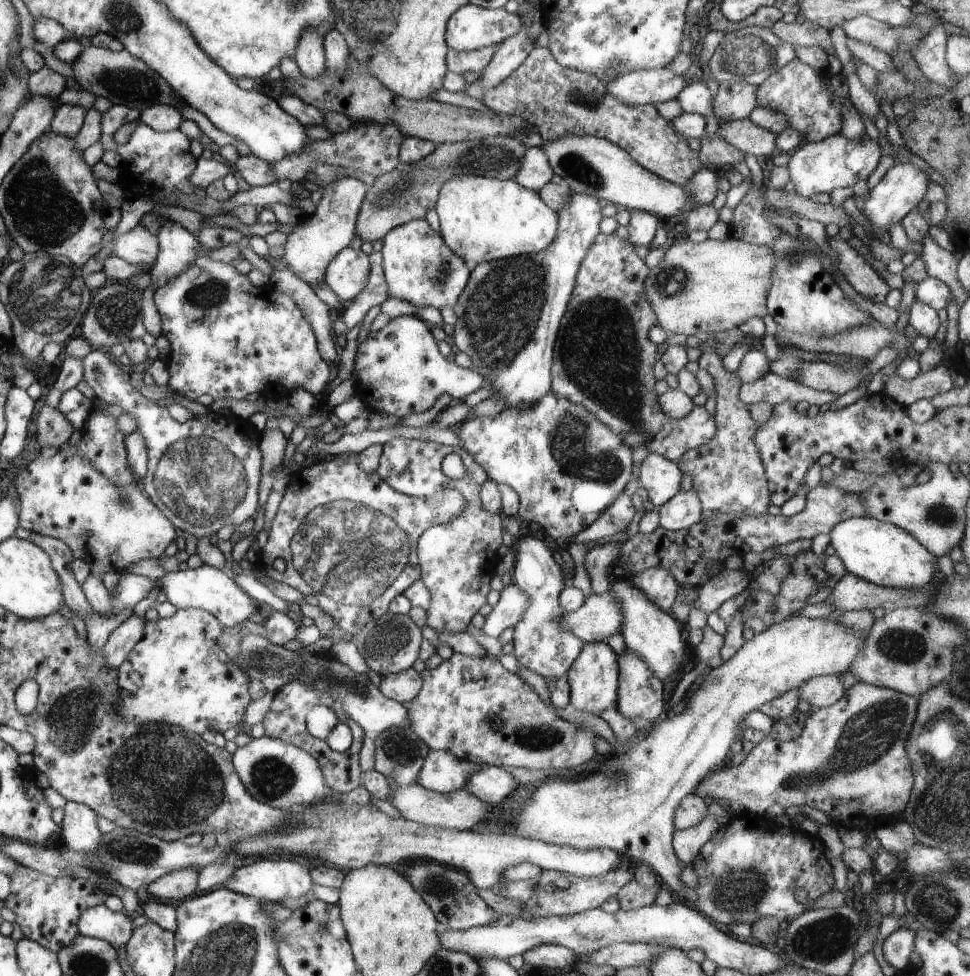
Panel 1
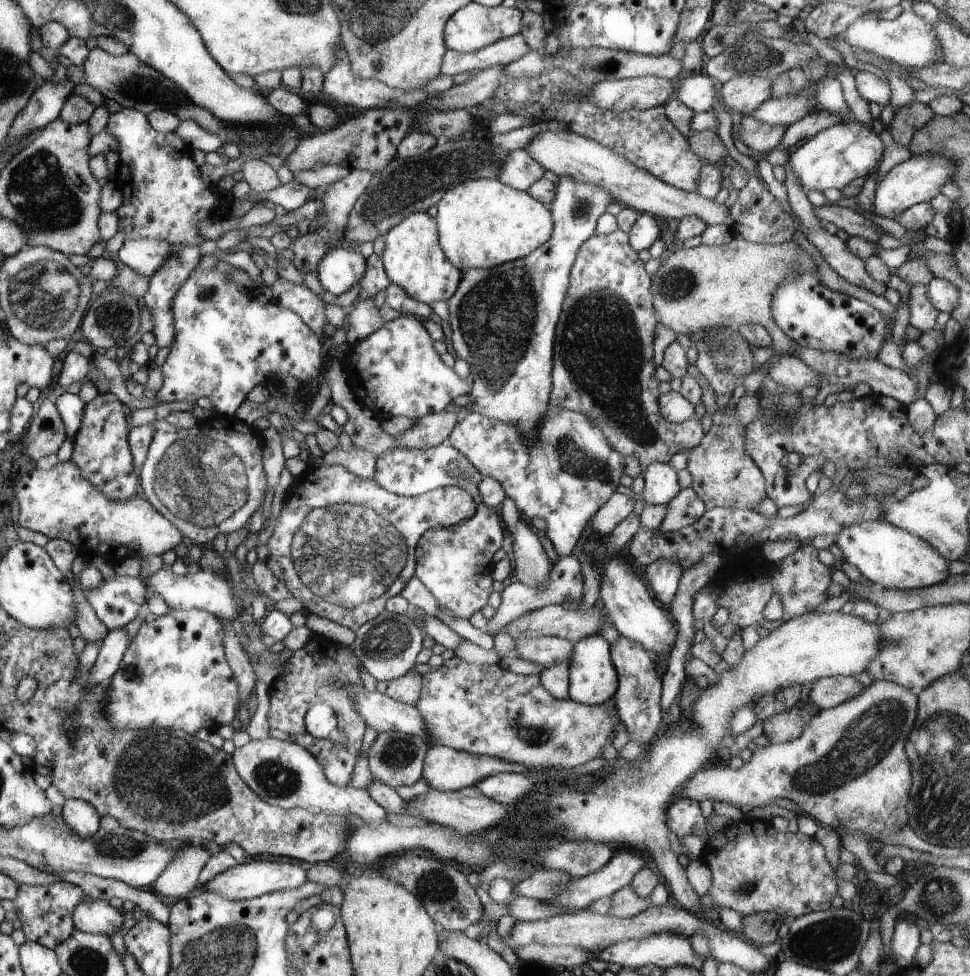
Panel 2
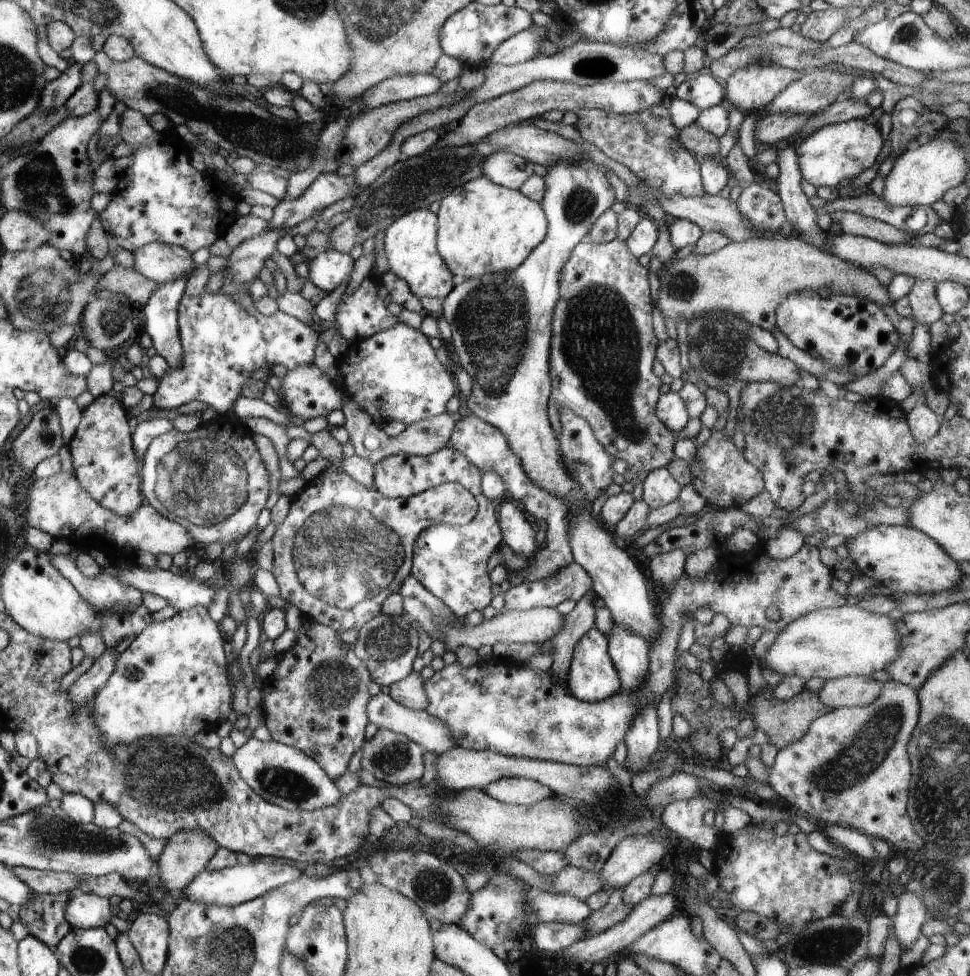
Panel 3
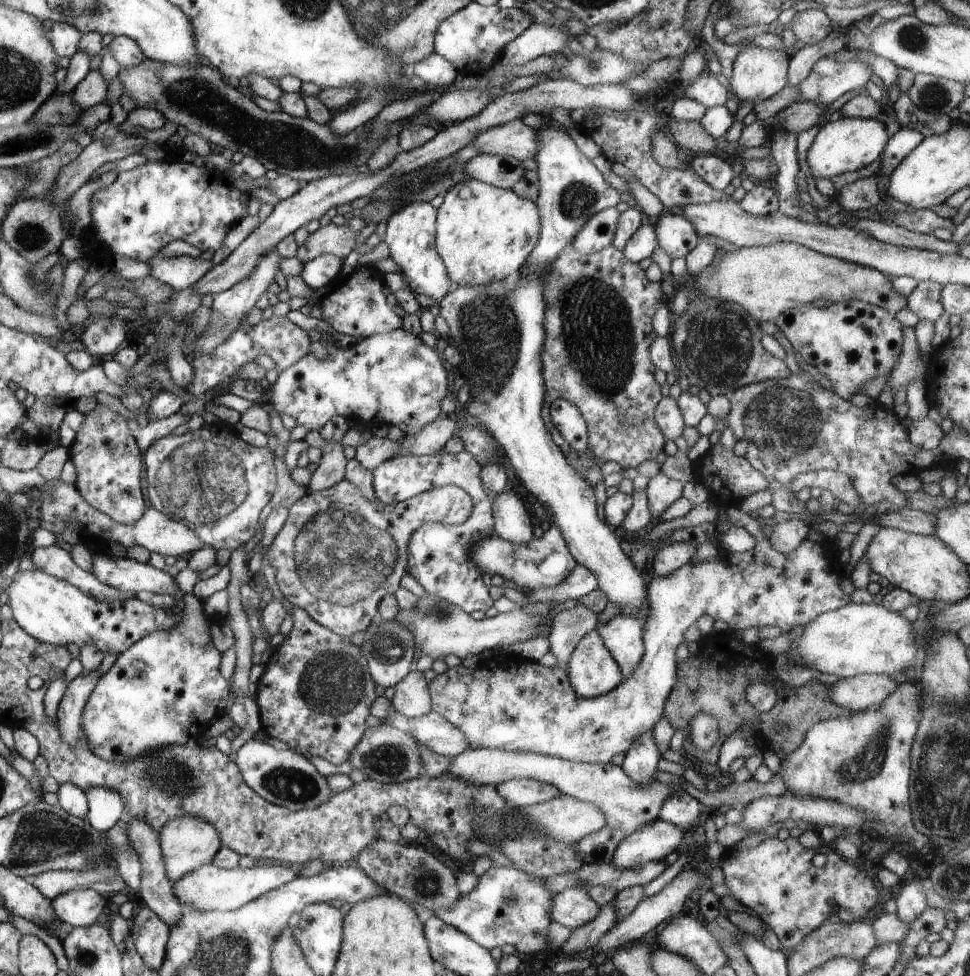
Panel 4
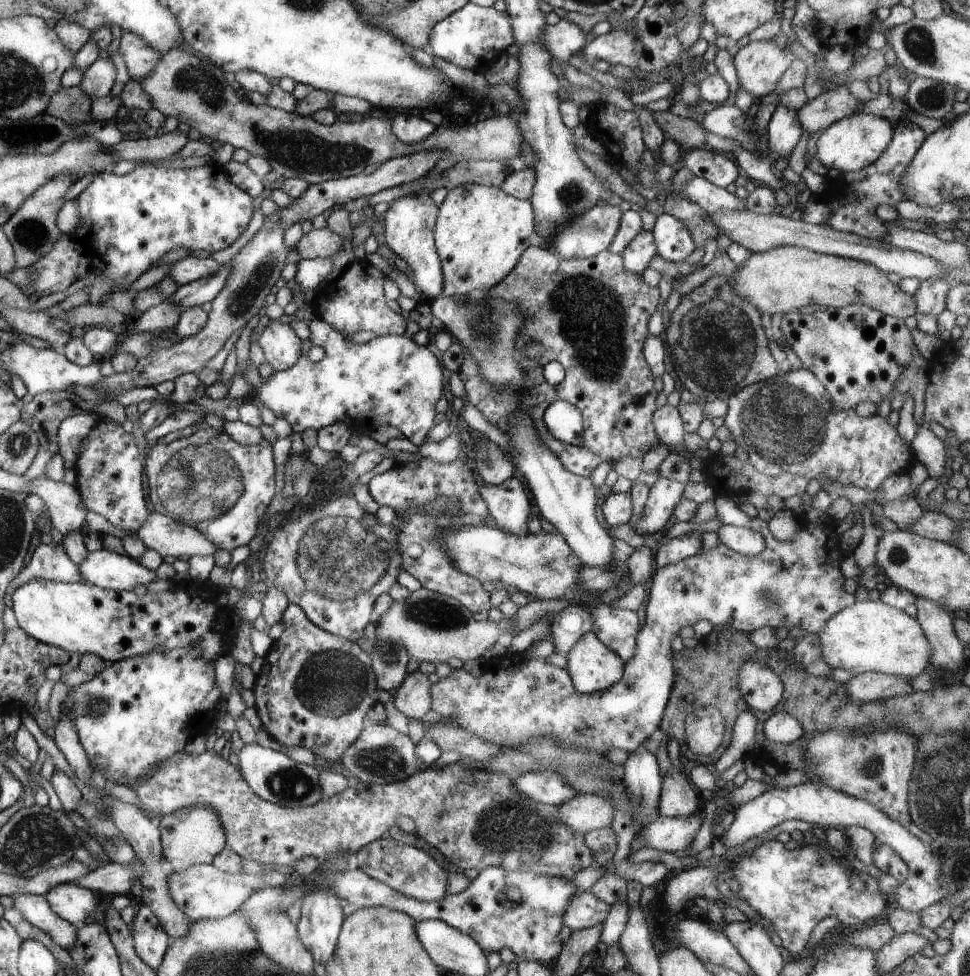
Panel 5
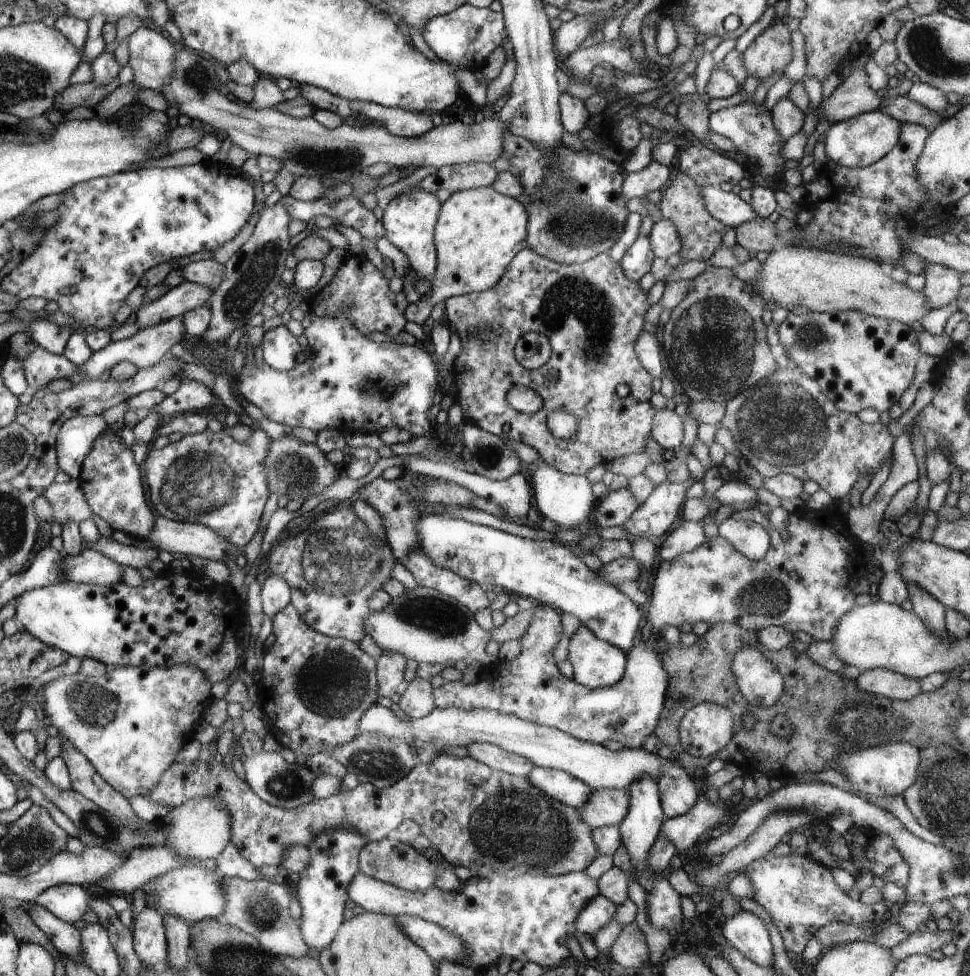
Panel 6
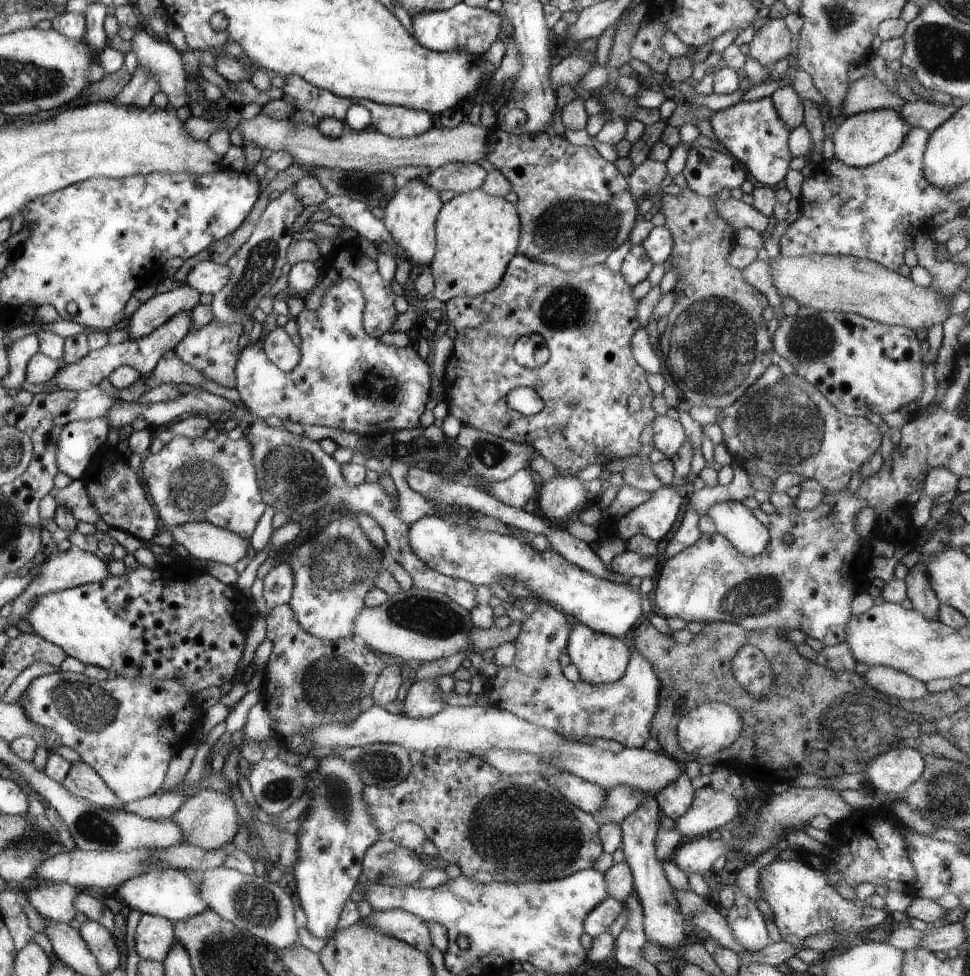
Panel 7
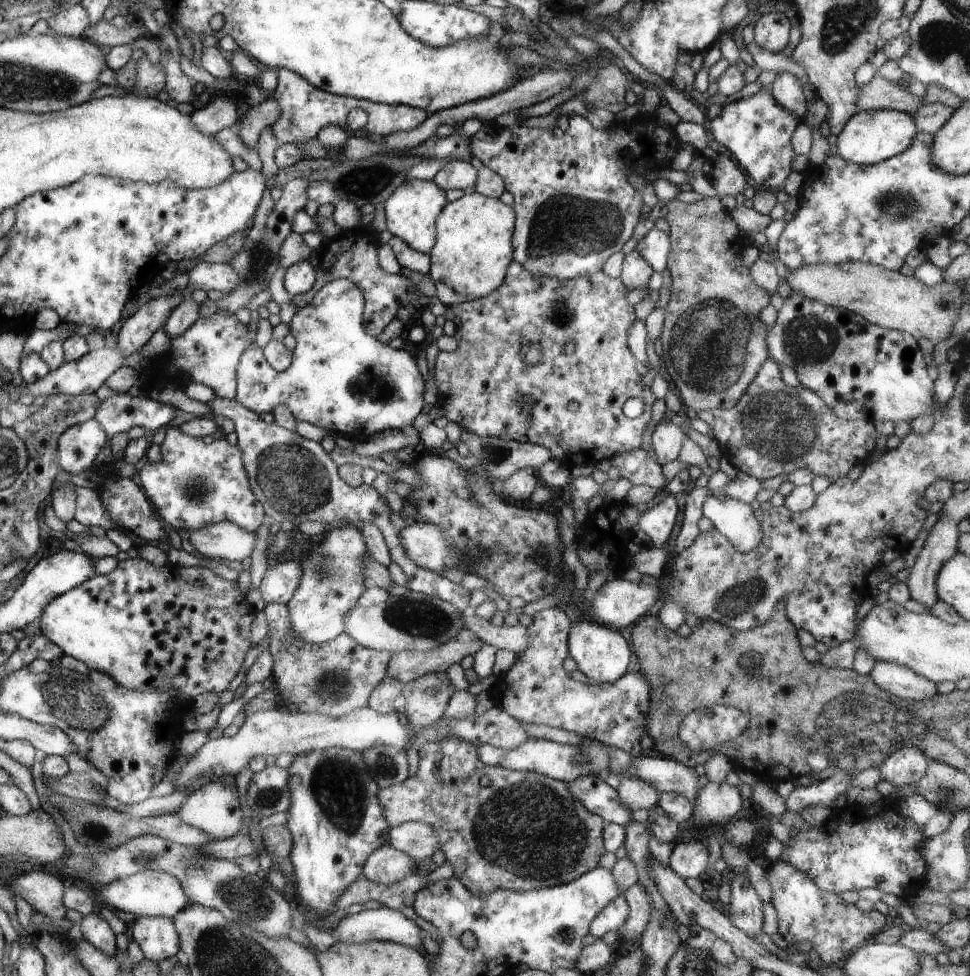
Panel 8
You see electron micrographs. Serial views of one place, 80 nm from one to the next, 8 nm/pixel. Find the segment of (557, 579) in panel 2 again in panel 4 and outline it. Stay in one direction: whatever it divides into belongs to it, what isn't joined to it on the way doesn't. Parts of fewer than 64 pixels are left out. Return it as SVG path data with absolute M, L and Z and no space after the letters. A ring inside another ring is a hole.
M576 565L576 568L564 579L562 584L555 587L541 587L533 591L523 592L526 601L520 605L523 607L528 603L562 603L567 599L577 600L584 594L599 588L599 580L594 571L585 566Z

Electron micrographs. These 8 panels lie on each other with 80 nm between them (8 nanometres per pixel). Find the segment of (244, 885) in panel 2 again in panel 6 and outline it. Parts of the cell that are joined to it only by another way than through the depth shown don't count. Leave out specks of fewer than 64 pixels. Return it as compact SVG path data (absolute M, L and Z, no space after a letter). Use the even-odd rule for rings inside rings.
M180 867L157 876L142 888L145 906L162 913L163 910L183 918L187 923L197 923L205 918L221 918L226 904L225 883L216 871L200 867Z

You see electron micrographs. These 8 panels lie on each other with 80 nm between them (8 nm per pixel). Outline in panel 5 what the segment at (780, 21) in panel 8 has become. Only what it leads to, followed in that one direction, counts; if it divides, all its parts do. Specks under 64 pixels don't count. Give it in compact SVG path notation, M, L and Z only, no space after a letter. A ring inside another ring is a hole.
M781 31L779 34L767 40L750 41L749 44L735 54L733 64L737 70L739 82L746 92L754 95L754 98L761 99L765 94L774 90L780 77L792 64L795 57L792 49L790 49L791 39Z

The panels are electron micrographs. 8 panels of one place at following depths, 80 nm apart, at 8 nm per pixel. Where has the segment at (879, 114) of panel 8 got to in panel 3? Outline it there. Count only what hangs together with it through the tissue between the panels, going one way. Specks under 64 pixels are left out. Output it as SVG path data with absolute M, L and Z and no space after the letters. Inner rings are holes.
M850 119L820 127L796 148L801 175L816 187L836 187L844 178L857 177L876 161L884 146L881 132L873 119Z

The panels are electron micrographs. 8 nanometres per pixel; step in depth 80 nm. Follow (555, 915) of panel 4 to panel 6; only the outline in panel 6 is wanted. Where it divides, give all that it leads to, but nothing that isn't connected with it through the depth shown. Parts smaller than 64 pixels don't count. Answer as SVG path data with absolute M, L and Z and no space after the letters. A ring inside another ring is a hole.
M595 896L584 910L580 912L575 922L578 934L593 937L610 921L614 920L618 905L605 896Z

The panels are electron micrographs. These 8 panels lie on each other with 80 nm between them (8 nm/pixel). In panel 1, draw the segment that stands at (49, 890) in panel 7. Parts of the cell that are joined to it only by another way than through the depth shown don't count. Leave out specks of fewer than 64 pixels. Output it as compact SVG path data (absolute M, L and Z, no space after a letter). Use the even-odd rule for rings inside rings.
M104 903L83 910L79 918L79 934L109 942L115 949L126 945L133 933L131 916L124 910L108 909Z

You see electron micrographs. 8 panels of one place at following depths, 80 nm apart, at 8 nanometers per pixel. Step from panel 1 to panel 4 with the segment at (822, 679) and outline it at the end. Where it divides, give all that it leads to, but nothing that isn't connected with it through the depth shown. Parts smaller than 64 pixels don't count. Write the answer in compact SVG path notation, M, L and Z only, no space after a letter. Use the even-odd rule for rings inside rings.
M866 673L832 684L830 696L836 704L859 712L881 705L898 685L887 674Z

